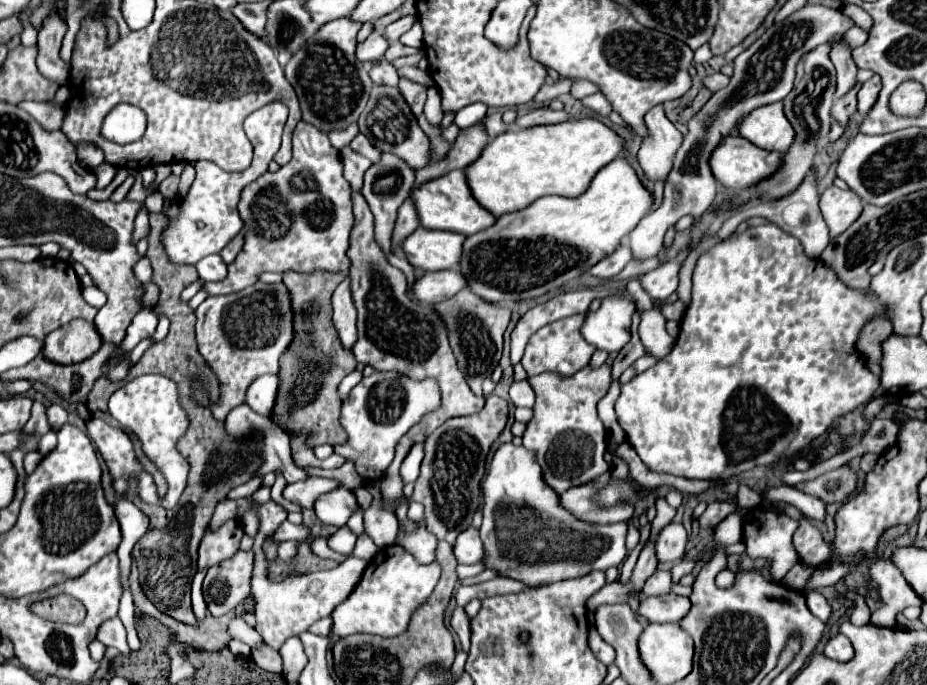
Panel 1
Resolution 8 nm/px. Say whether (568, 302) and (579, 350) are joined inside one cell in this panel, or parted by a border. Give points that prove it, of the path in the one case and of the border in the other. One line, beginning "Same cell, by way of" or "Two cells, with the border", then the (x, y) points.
Two cells, with the border (521, 363), (526, 345), (530, 337), (538, 329), (544, 328), (546, 325), (555, 323), (560, 319), (586, 313)

